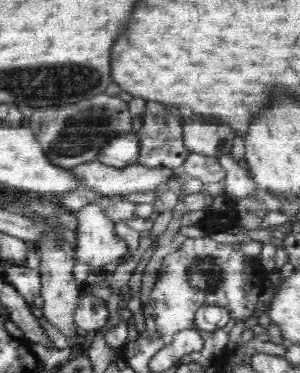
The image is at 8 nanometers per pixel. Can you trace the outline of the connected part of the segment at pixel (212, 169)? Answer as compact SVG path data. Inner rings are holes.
M190 153L189 159L178 169L184 178L197 178L202 184L223 182L226 171L216 156Z

